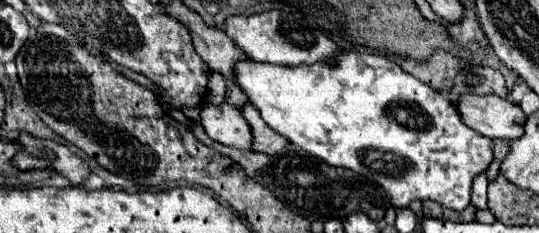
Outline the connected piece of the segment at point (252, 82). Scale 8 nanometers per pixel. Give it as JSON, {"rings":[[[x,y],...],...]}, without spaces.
{"rings":[[[339,51],[335,55],[335,65],[329,61],[317,61],[297,67],[241,59],[235,63],[235,85],[261,113],[261,119],[291,145],[319,157],[327,165],[351,169],[377,181],[389,193],[393,207],[407,207],[413,199],[431,199],[449,209],[463,211],[469,205],[473,177],[487,171],[493,161],[491,139],[481,137],[481,133],[463,125],[443,93],[405,73],[387,57]]]}

